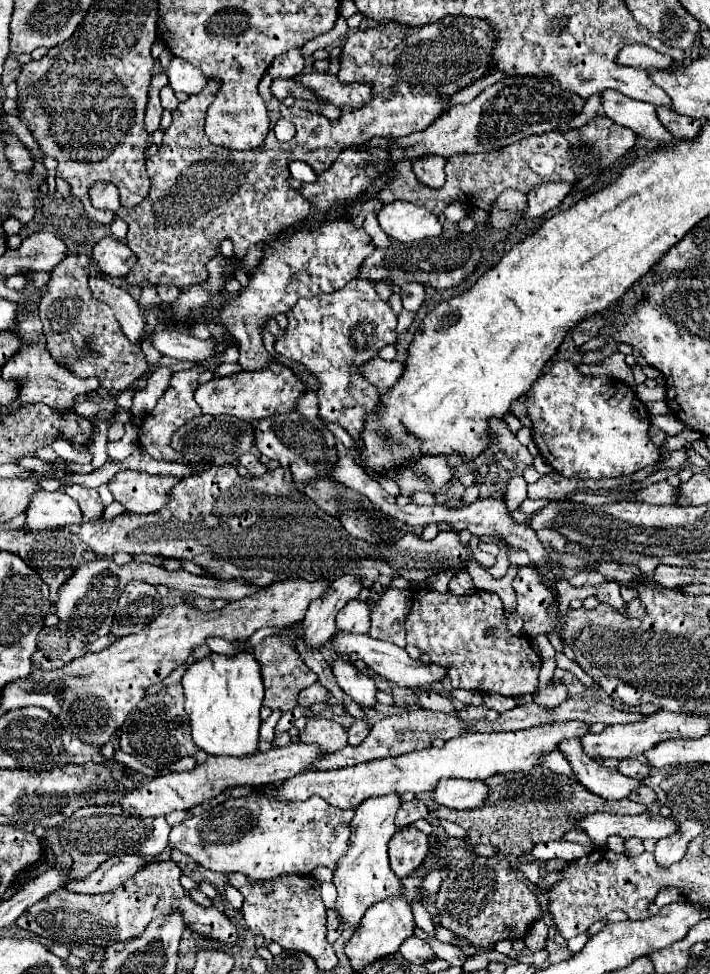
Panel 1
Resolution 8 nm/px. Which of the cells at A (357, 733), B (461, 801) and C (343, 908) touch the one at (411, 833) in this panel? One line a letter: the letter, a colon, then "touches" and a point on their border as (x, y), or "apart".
A: apart
B: apart
C: touches (388, 857)

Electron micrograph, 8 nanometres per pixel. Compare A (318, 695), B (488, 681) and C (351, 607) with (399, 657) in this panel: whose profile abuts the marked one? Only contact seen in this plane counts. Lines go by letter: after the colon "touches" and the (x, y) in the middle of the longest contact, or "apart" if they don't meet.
A: apart
B: touches (439, 665)
C: touches (352, 632)

